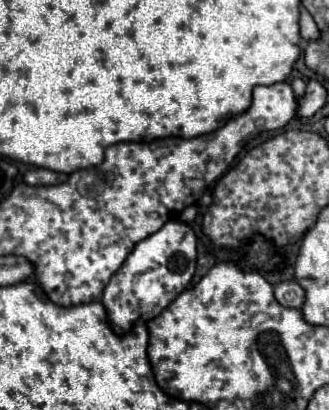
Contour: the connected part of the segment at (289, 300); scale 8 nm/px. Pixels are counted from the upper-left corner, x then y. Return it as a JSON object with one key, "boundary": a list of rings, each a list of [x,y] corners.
{"boundary":[[[285,280],[275,286],[275,300],[287,308],[299,310],[303,306],[303,296],[305,296],[305,292],[295,280]]]}

